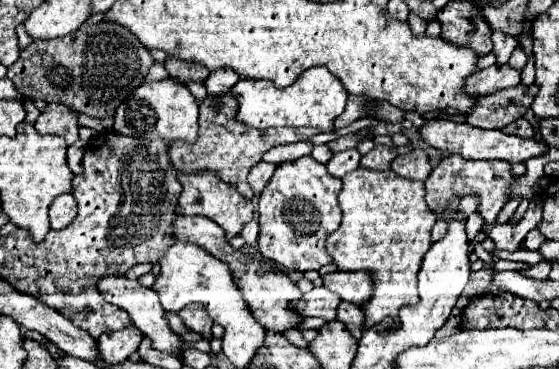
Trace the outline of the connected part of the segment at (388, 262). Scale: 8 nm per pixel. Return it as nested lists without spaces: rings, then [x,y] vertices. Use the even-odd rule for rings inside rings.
[[[359,167],[347,173],[343,177],[343,191],[339,195],[339,205],[343,211],[343,221],[341,227],[327,239],[327,251],[341,271],[371,271],[375,295],[367,305],[363,305],[363,311],[365,311],[365,327],[373,327],[385,317],[397,317],[403,305],[419,302],[417,274],[424,255],[433,244],[431,230],[437,217],[425,203],[425,183],[397,177],[397,173],[391,169],[371,171]]]

